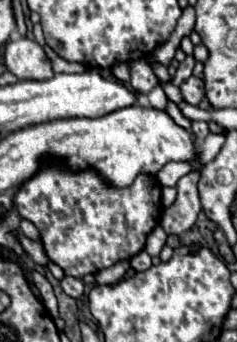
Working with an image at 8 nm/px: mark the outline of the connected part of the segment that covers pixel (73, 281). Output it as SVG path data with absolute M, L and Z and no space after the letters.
M65 276L61 280L61 288L65 290L65 294L69 294L71 298L81 298L83 292L85 292L85 286L79 278L73 278L73 276Z

